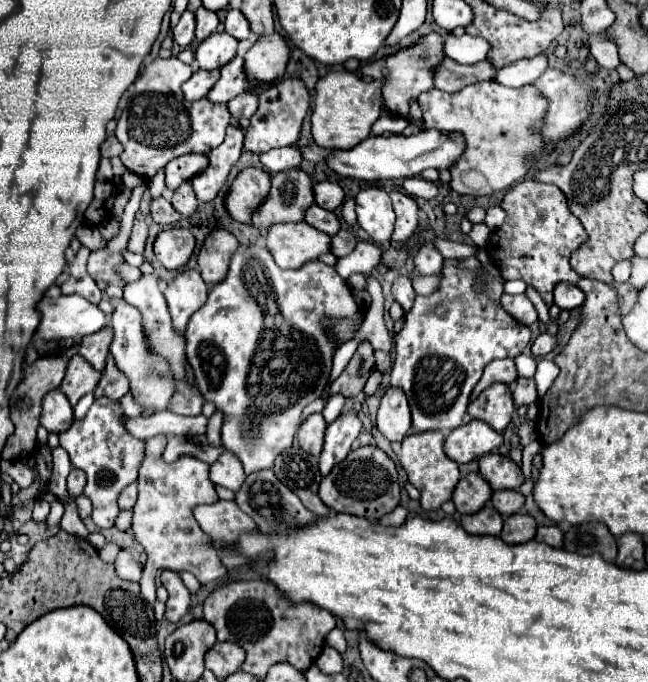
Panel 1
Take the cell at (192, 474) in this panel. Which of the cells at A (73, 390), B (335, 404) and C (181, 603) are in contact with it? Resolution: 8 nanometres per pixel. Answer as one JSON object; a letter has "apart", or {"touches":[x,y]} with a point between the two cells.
{"A":"apart","B":"apart","C":{"touches":[172,569]}}

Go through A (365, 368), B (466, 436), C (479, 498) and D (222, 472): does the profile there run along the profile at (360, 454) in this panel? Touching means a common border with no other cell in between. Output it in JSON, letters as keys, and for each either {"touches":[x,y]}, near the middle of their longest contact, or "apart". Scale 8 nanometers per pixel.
{"A":"apart","B":"apart","C":"apart","D":"apart"}

